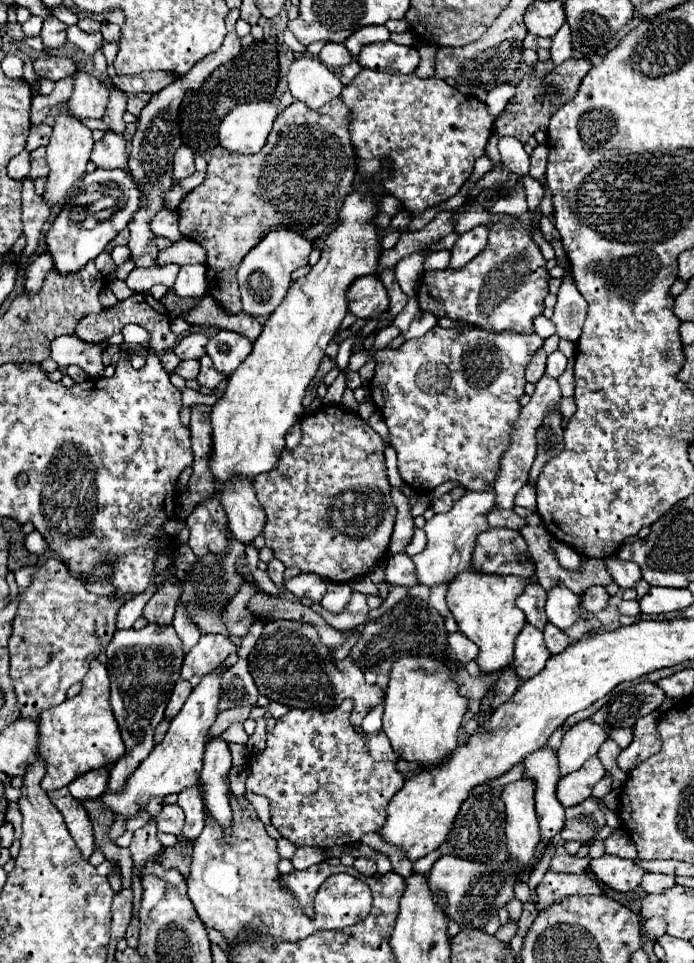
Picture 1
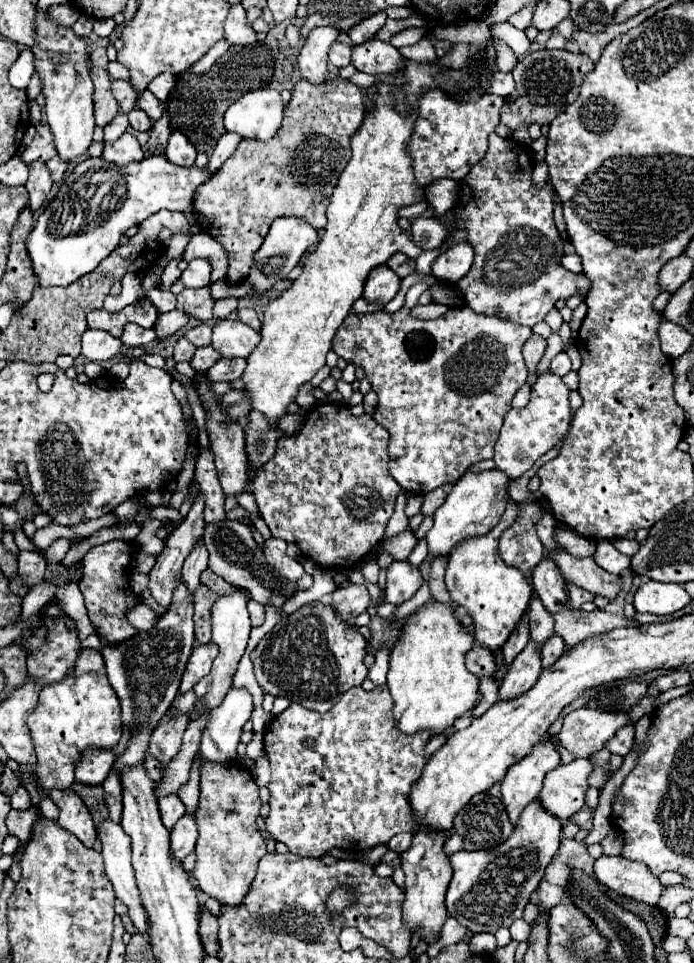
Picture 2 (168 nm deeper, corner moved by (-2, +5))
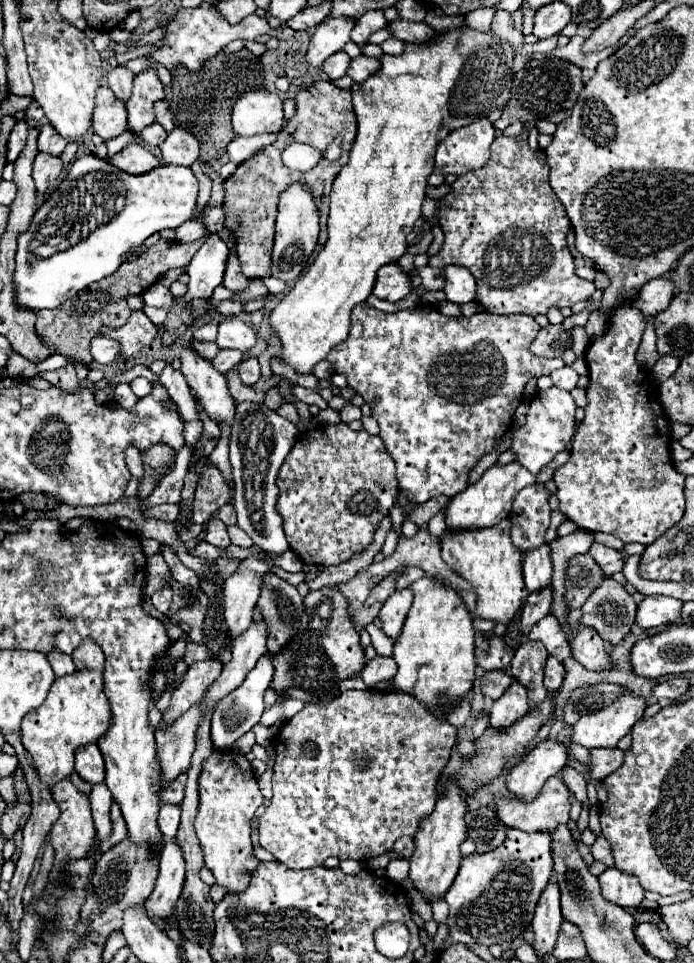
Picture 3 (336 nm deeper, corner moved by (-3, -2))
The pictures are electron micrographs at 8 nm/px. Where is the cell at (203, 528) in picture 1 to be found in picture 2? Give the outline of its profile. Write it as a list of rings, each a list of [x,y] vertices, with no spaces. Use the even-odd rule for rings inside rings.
[[[226,519],[226,529],[216,529],[214,525],[206,525],[204,543],[206,543],[208,553],[210,553],[208,567],[214,569],[214,573],[224,577],[228,583],[244,587],[246,591],[250,591],[250,599],[254,599],[256,603],[274,605],[274,607],[282,609],[284,603],[296,595],[296,591],[298,591],[296,583],[280,577],[266,563],[262,549],[256,545],[256,541],[252,539],[252,533],[246,525],[242,525],[238,521],[230,521],[230,519]]]

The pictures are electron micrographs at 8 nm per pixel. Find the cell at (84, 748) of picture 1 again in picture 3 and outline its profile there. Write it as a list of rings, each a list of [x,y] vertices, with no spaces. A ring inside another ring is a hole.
[[[85,640],[75,652],[75,674],[55,678],[43,706],[31,710],[21,722],[21,738],[37,766],[39,782],[53,788],[73,774],[73,754],[79,746],[97,742],[111,724],[111,706],[103,690],[103,652],[91,640]]]

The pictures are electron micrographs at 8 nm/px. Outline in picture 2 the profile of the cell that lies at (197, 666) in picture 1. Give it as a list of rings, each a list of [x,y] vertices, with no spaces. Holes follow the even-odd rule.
[[[214,643],[196,645],[196,647],[192,649],[192,655],[190,655],[188,665],[186,665],[186,669],[184,669],[184,675],[182,675],[182,679],[180,679],[180,687],[178,687],[180,693],[190,691],[204,675],[210,673],[210,665],[212,665],[212,661],[214,661],[214,657],[216,657],[216,649],[218,649],[218,647],[214,647]]]

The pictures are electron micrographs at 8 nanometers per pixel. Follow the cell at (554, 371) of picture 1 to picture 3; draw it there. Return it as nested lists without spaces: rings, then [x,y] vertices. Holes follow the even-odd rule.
[[[565,366],[565,368],[553,370],[553,372],[551,372],[551,378],[553,378],[553,384],[555,384],[557,388],[573,390],[573,388],[577,386],[577,378],[579,378],[579,374],[577,374],[571,366]]]

